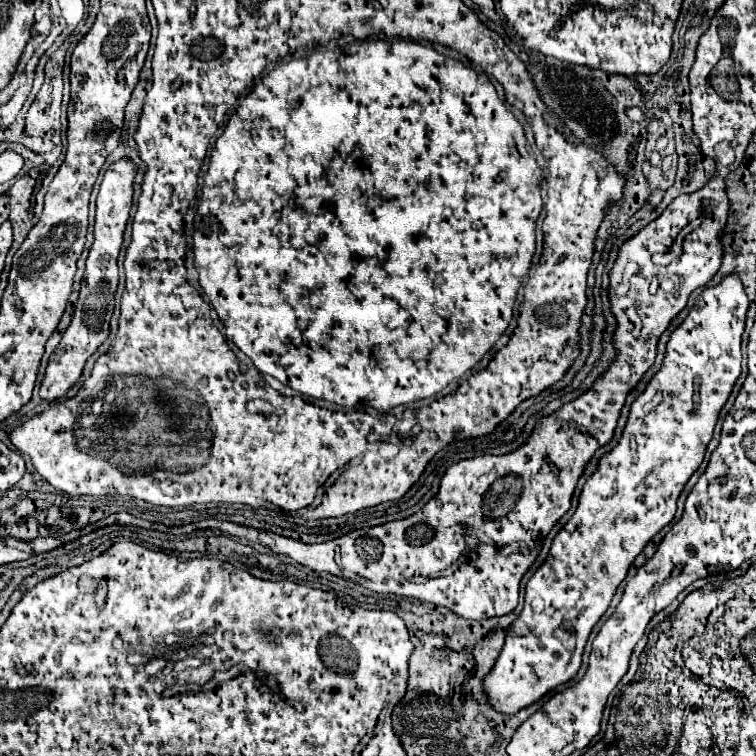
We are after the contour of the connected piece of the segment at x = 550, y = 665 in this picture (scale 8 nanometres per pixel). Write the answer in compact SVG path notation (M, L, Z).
M726 276L718 286L706 288L698 296L696 306L692 308L688 318L672 332L662 368L652 378L646 392L632 404L624 436L620 438L618 446L600 460L598 470L584 484L574 516L558 532L546 562L526 584L524 610L518 620L522 620L530 628L530 634L506 636L506 644L492 672L484 678L488 700L498 712L512 716L518 710L540 700L546 692L554 690L560 684L566 684L576 676L588 636L594 624L608 610L634 558L664 526L674 520L676 500L684 484L702 464L706 446L712 440L718 414L740 376L740 338L746 324L746 312L748 296L740 278Z

